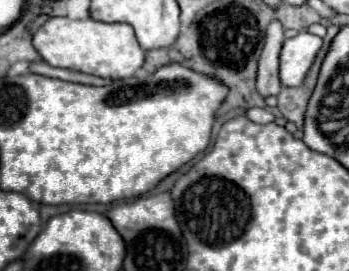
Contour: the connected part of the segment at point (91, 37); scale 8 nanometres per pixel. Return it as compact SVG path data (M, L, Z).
M51 18L33 36L33 46L41 54L41 58L51 66L77 70L111 80L133 76L145 62L145 52L139 48L135 32L129 24L105 24L93 18L87 20Z

